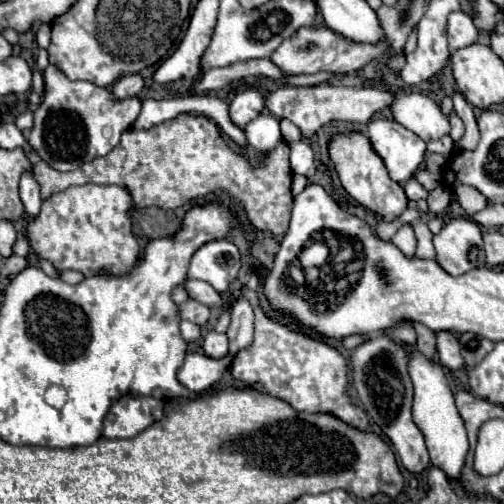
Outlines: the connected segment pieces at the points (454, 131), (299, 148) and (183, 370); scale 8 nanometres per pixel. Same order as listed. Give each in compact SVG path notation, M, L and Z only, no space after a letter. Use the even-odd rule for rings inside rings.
M451 111L451 115L449 115L449 123L451 123L451 137L453 137L453 141L459 141L463 137L465 127L463 127L461 117L455 111Z
M299 141L299 143L293 143L293 149L291 149L291 163L293 163L293 171L295 173L313 173L315 171L315 161L313 161L313 151L307 143Z
M187 353L183 365L177 371L177 379L189 391L201 393L219 381L229 363L231 363L229 355L223 359L213 359L203 353Z

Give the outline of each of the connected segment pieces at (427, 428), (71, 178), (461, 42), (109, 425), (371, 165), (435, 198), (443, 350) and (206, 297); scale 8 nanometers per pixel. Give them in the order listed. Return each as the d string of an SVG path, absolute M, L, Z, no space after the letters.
M399 321L393 327L389 327L385 331L397 345L407 347L409 353L409 363L407 363L407 371L413 383L413 421L419 427L419 431L425 437L425 445L431 457L431 465L441 469L449 479L459 481L461 479L461 471L465 467L465 457L469 451L469 443L467 443L467 433L465 433L465 423L455 407L455 399L453 393L449 389L447 377L443 367L437 361L427 359L421 351L417 351L417 333L413 329L411 321Z
M181 113L175 119L153 125L145 131L127 129L121 137L119 147L115 147L105 157L97 157L95 161L81 165L75 171L51 169L45 161L39 161L33 171L35 179L41 185L43 199L49 199L69 185L101 183L127 189L135 209L149 205L161 209L177 209L205 197L207 193L223 191L237 203L243 203L243 211L253 227L261 231L271 231L273 235L287 233L293 205L293 171L289 165L289 145L285 141L267 151L253 167L247 157L235 153L221 139L217 125L209 117L193 113Z
M455 11L447 19L447 35L449 35L451 51L455 51L455 49L469 47L469 45L477 43L479 29L473 25L473 21L471 21L471 17L467 13Z
M121 397L105 417L103 437L135 437L163 417L163 405L163 401L153 397Z
M339 133L329 143L329 155L335 163L335 169L339 173L343 189L363 207L377 213L383 221L395 221L405 209L407 209L407 197L403 193L403 187L387 177L387 169L383 161L379 161L379 155L371 149L371 143L361 133Z
M435 187L431 193L429 193L429 197L427 197L427 203L429 203L429 211L431 213L435 213L435 215L441 215L447 209L447 205L449 205L449 189L445 189L445 187Z
M447 331L437 333L437 355L439 355L441 365L445 365L447 369L463 369L465 361L459 349L461 347L459 347L457 335L447 333Z
M187 279L187 281L183 283L183 287L185 287L185 291L189 293L191 299L195 299L195 301L199 301L199 303L203 303L203 305L213 307L213 305L221 305L221 303L223 303L221 297L219 297L219 293L217 293L209 283L205 283L205 281Z

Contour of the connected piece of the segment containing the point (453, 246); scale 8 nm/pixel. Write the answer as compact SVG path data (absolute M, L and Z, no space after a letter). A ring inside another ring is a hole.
M453 217L441 233L433 237L437 263L449 275L463 275L475 267L485 267L481 229L471 219Z

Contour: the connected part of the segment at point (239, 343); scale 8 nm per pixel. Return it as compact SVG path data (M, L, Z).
M239 299L231 307L231 323L227 329L229 339L229 355L237 355L239 351L251 347L253 343L253 309L247 301Z

